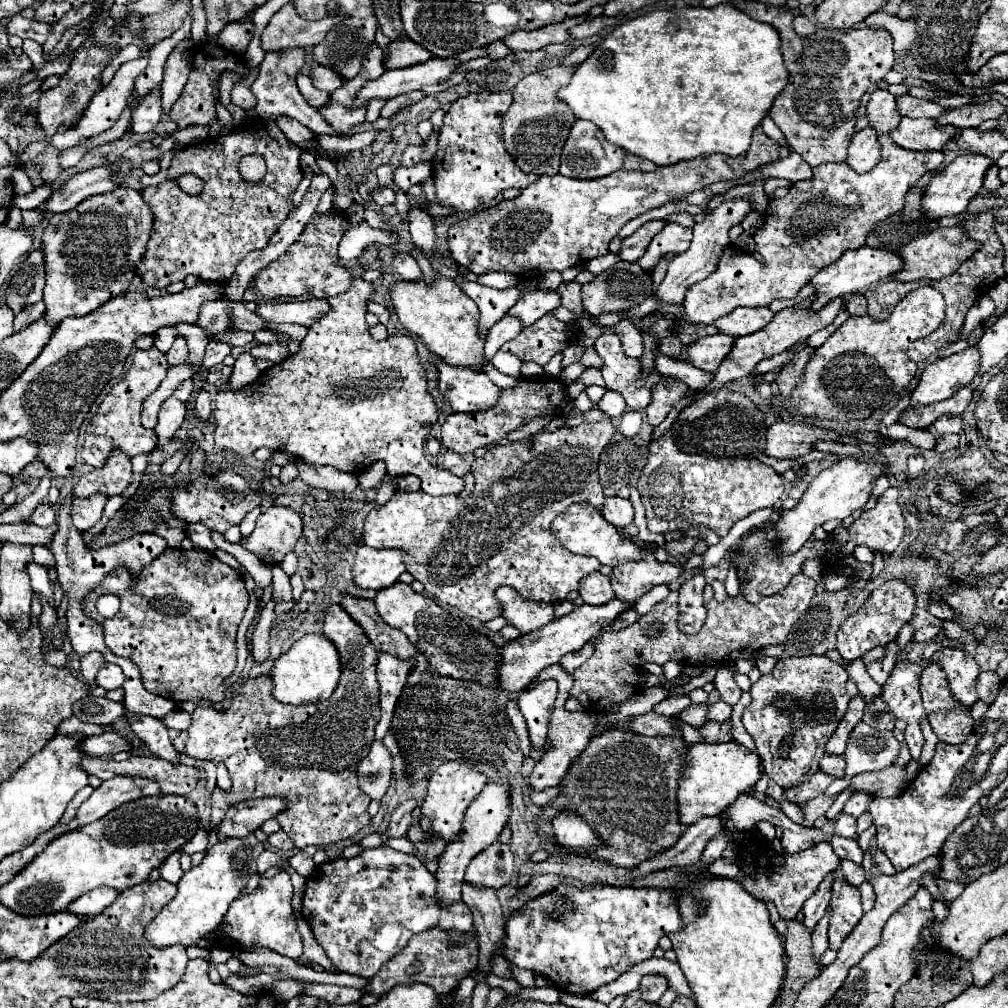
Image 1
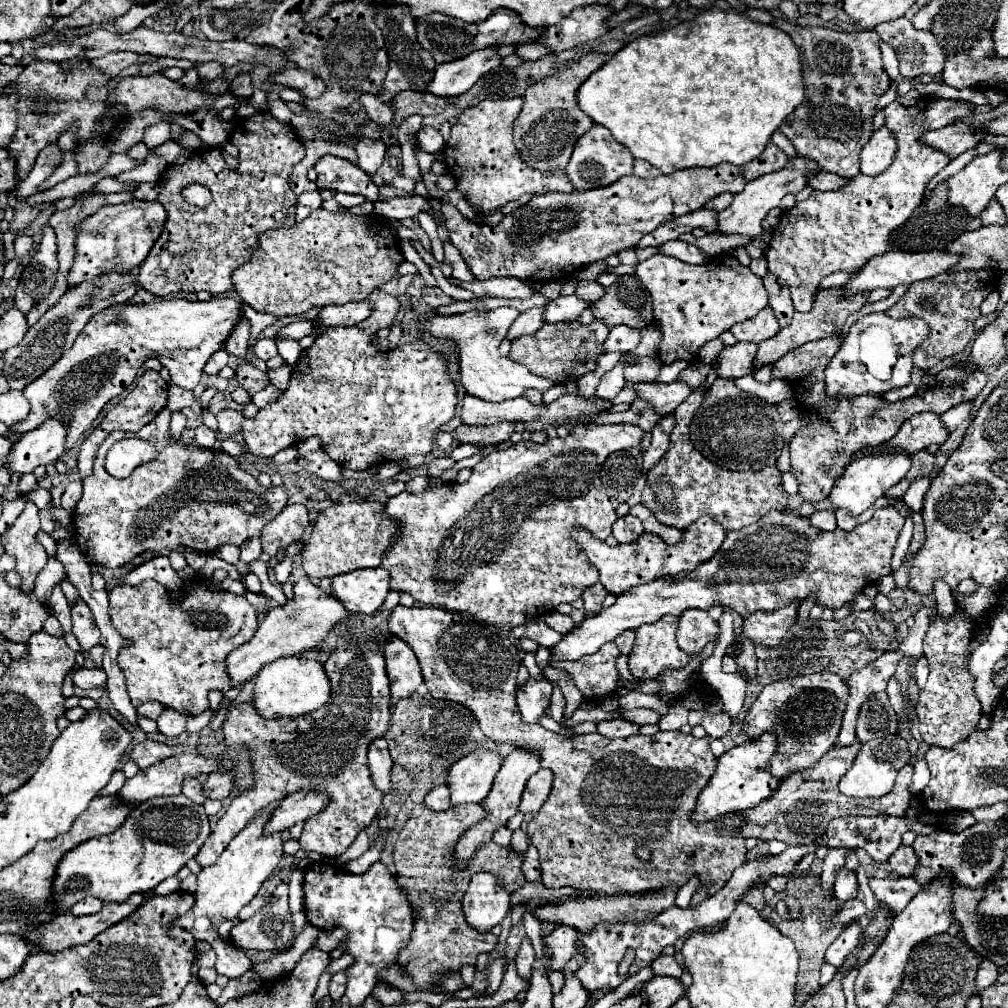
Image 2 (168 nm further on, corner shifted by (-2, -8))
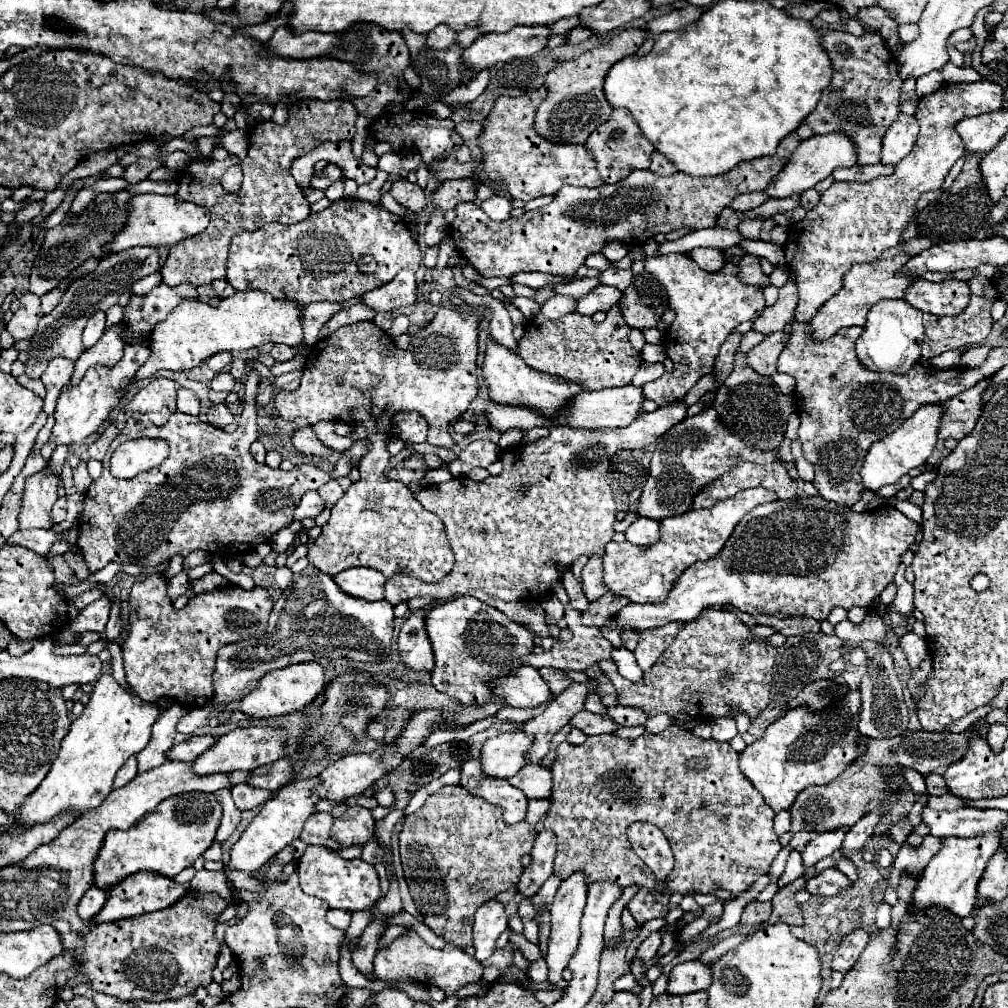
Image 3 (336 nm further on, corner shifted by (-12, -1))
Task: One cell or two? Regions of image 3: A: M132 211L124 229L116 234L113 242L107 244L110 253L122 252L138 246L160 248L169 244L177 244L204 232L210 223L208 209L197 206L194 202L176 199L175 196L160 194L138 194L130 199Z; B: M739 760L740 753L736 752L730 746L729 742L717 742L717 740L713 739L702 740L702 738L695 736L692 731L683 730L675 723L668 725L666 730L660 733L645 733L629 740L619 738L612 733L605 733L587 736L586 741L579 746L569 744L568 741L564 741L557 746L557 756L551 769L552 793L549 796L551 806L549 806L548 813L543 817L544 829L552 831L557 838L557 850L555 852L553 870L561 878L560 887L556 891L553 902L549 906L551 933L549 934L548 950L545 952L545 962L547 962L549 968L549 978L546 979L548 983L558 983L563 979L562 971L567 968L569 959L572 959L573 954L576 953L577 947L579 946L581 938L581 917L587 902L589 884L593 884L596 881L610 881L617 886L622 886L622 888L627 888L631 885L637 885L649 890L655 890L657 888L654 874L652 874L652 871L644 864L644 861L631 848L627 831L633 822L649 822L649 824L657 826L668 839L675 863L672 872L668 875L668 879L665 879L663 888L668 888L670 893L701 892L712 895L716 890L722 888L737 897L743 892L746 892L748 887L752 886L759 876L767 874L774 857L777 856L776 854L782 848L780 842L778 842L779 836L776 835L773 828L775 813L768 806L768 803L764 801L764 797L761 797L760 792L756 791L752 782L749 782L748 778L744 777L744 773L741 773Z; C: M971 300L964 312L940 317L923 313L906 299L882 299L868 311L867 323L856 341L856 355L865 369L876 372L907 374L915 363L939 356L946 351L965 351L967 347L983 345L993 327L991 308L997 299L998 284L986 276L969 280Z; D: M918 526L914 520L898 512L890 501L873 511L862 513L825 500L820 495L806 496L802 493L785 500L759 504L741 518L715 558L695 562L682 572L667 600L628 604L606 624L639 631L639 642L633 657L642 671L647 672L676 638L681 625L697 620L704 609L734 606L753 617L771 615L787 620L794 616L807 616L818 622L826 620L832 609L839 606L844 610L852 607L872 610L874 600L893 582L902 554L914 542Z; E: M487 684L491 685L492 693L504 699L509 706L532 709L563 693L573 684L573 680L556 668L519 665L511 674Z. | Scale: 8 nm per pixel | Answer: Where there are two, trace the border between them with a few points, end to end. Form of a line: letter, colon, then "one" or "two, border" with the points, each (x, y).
A: one
B: two, border (561, 880), (576, 869), (579, 869), (584, 874), (588, 884)
C: two, border (923, 313), (924, 337), (921, 341), (921, 358)
D: two, border (680, 625), (676, 621), (670, 621), (658, 627), (639, 631)
E: two, border (539, 669), (539, 675), (547, 683), (553, 696)

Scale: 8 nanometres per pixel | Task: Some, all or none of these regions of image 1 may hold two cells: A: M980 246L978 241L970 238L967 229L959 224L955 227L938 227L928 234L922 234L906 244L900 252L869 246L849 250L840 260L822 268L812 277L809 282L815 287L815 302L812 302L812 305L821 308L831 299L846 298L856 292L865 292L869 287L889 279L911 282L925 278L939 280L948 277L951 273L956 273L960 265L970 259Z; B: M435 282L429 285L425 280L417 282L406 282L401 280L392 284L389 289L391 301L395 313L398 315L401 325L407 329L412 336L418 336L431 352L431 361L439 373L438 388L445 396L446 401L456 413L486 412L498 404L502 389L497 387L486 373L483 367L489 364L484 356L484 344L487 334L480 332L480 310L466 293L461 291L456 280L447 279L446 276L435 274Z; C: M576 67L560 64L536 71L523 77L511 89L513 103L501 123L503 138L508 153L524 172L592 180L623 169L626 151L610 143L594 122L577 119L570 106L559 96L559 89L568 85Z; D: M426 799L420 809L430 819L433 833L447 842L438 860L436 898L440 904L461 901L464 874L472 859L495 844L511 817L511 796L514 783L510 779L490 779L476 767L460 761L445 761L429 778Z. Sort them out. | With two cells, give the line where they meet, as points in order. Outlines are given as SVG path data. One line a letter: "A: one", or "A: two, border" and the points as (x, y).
A: two, border (899, 252), (898, 254), (903, 261), (903, 266), (889, 278)
B: two, border (432, 355), (437, 355), (452, 366), (466, 367), (472, 371), (482, 372)
C: two, border (577, 119), (571, 126), (563, 144), (558, 165), (559, 173)
D: two, border (488, 778), (481, 790), (465, 809), (459, 832), (452, 840), (447, 842)

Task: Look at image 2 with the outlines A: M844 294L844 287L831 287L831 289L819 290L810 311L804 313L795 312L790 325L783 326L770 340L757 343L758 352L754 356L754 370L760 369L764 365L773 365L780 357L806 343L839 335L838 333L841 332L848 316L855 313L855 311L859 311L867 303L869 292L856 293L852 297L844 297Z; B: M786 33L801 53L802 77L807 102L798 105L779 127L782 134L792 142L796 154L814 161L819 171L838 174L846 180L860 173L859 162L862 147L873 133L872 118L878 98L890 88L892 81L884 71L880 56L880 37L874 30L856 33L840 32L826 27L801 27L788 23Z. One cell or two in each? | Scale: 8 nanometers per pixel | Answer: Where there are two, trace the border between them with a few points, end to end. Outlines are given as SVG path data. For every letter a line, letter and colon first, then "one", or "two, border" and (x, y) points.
A: one
B: one

